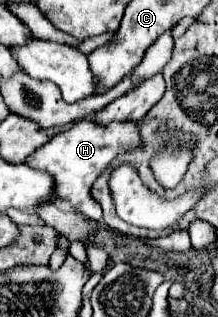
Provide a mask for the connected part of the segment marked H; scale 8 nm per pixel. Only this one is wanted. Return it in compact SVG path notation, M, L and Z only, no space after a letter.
M80 121L80 123L74 123L70 129L56 133L50 141L40 145L34 153L30 153L24 159L24 165L36 171L46 171L54 181L54 195L58 199L72 203L72 207L78 209L84 217L100 221L102 207L93 198L90 187L94 179L108 167L108 163L118 153L124 153L138 143L140 143L140 135L138 135L136 123L112 123L108 127L100 127L92 121Z

